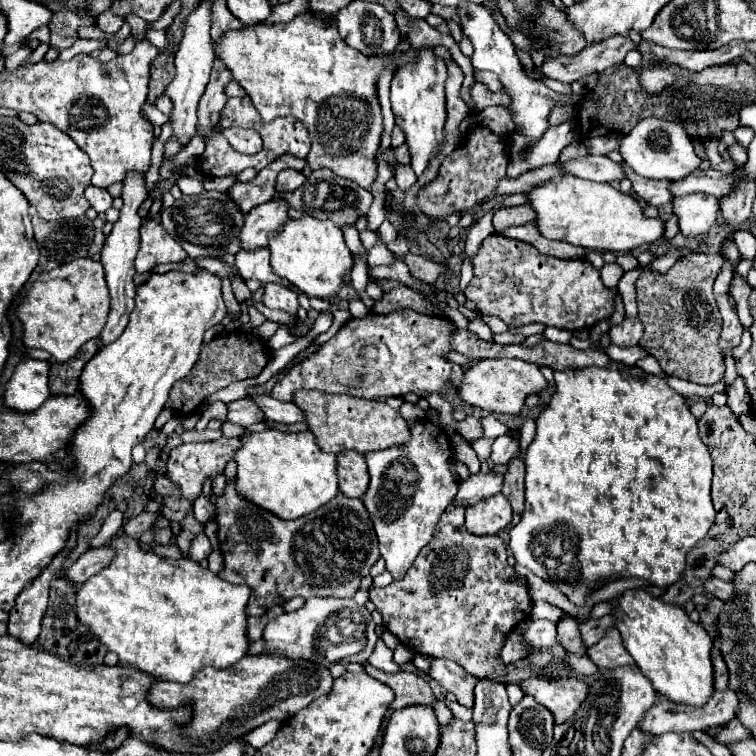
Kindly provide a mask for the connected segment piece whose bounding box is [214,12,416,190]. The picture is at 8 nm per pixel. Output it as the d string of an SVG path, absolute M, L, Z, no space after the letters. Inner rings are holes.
M304 12L290 22L258 22L224 32L214 42L214 56L232 72L232 80L246 90L266 122L278 116L294 116L308 128L312 150L306 162L312 170L330 168L334 174L370 190L376 178L374 154L382 134L382 114L374 84L390 62L398 66L414 62L416 52L412 48L400 58L366 58L342 40L334 16Z

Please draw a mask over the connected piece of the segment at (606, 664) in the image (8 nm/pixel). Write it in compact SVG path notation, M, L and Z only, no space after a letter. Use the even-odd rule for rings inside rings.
M608 628L604 634L604 640L596 642L592 648L588 648L588 658L598 666L598 668L618 668L618 666L632 666L634 660L628 656L620 632L616 628Z

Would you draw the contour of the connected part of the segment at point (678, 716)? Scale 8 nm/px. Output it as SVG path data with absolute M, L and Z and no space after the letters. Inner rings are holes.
M724 690L724 692L714 692L712 698L700 706L700 708L692 708L692 706L684 706L684 704L674 704L670 700L658 702L652 708L648 708L648 712L644 714L644 718L636 724L636 728L640 728L642 732L648 734L664 734L664 732L694 732L694 730L706 730L710 726L722 726L728 724L732 720L732 716L736 716L736 708L738 708L738 698L732 690Z

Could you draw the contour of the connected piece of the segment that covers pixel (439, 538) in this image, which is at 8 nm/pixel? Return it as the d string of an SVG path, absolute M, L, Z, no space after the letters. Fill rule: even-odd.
M448 506L440 516L432 542L420 550L420 556L414 560L412 568L402 580L394 580L386 588L374 588L370 600L376 604L376 610L382 614L386 630L390 630L404 646L416 654L430 658L450 658L458 662L466 672L478 680L494 680L508 684L506 664L500 660L500 650L506 642L506 636L530 618L532 598L524 582L510 582L516 578L516 570L506 562L508 550L500 536L474 536L464 528L464 508Z

